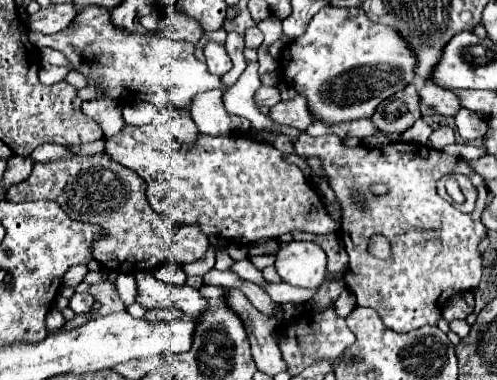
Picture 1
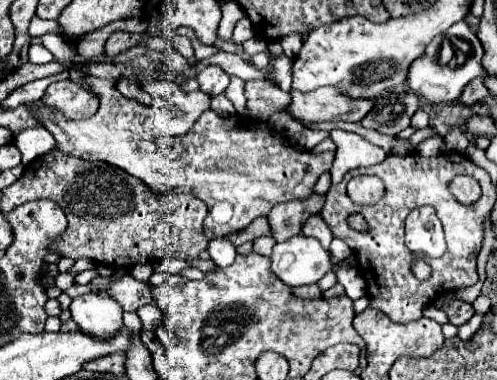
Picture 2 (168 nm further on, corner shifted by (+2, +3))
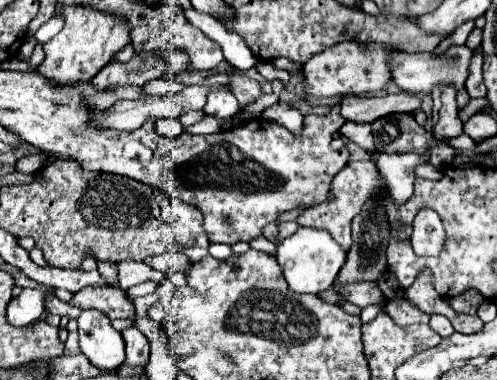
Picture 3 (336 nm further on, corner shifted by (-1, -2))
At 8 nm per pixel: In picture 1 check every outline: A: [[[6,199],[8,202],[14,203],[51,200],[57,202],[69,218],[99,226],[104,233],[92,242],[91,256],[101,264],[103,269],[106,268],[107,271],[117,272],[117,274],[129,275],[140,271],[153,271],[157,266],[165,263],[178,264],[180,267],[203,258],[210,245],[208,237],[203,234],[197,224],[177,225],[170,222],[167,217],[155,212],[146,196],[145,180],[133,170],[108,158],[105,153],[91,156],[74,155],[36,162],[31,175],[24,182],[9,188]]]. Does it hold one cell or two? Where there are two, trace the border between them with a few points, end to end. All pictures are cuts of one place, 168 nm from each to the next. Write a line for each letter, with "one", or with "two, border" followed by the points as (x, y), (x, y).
A: one

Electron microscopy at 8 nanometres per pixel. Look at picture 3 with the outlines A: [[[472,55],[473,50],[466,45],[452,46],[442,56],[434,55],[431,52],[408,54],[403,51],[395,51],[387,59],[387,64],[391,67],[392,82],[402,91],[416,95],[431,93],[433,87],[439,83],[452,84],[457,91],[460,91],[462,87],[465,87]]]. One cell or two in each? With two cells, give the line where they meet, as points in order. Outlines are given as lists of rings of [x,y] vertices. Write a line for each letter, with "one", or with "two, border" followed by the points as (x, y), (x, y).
A: one

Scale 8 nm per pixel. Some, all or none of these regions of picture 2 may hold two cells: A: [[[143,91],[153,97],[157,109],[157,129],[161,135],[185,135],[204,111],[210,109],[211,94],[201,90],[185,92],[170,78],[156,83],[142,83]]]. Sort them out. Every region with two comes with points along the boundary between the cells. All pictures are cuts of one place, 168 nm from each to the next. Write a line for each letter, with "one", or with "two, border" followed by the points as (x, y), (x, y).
A: one

